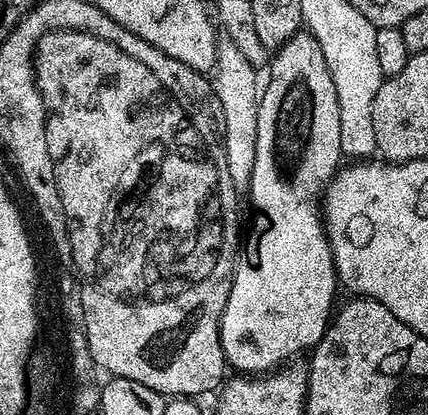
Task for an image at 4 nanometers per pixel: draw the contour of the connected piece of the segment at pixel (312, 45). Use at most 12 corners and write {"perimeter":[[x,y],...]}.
{"perimeter":[[295,33],[257,105],[254,212],[221,319],[268,374],[329,328],[335,82]]}

